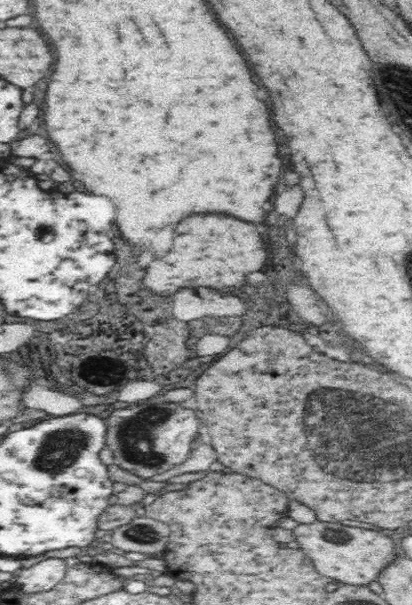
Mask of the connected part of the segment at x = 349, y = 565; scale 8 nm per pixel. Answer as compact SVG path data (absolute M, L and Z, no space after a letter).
M298 523L292 532L295 540L299 541L299 548L311 559L319 574L329 577L333 582L352 584L355 587L367 587L375 581L383 564L387 564L396 554L392 539L389 540L387 536L375 530L363 530L357 540L349 540L343 544L335 544L315 536L315 530L311 530L309 524Z

